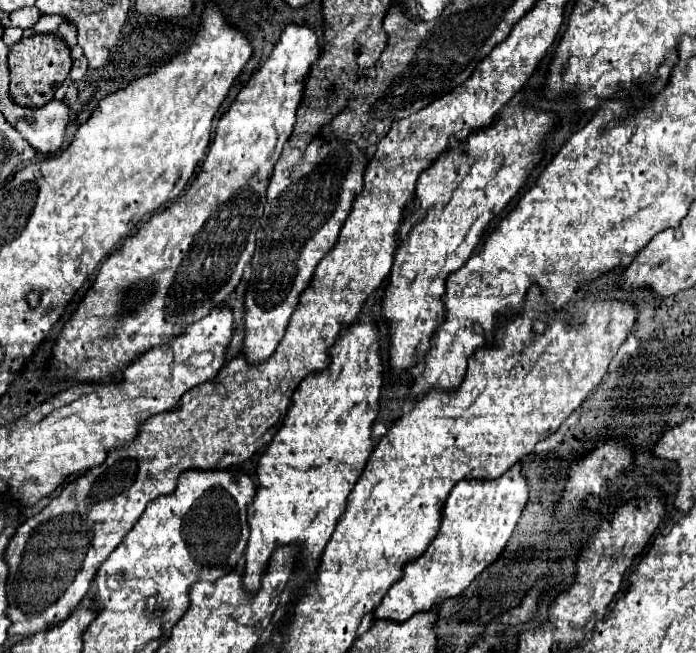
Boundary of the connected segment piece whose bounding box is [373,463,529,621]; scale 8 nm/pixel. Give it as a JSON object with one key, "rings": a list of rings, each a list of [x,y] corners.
{"rings":[[[519,463],[497,479],[459,481],[445,503],[439,533],[421,557],[403,567],[403,577],[389,589],[381,607],[377,607],[373,615],[379,619],[407,621],[413,613],[431,609],[443,599],[455,597],[467,589],[507,545],[527,503],[527,493],[527,479],[521,473]]]}

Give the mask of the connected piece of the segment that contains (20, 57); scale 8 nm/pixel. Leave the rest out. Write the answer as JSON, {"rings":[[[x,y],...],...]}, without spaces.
{"rings":[[[53,33],[23,37],[9,51],[9,71],[11,71],[9,93],[13,103],[21,107],[29,107],[29,109],[47,105],[53,99],[53,93],[67,79],[71,63],[73,61],[69,55],[69,47],[63,41],[59,41]]]}

